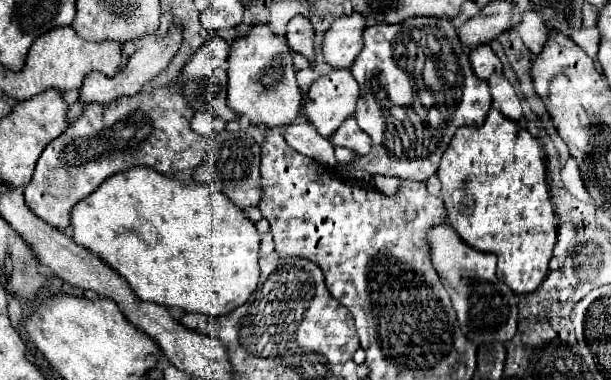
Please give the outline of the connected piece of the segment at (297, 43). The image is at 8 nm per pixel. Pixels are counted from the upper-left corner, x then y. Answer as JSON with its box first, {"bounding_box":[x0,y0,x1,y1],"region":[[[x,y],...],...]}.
{"bounding_box":[286,16,314,62],"region":[[[294,16],[288,22],[286,38],[294,52],[308,58],[308,62],[314,62],[314,28],[312,28],[310,20],[306,20],[302,16]]]}

